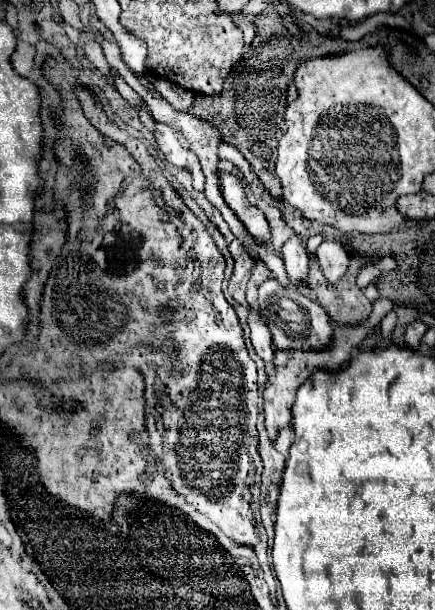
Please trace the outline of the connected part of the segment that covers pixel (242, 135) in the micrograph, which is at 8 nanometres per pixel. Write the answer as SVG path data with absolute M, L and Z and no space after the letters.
M255 17L255 29L257 33L249 53L235 65L231 77L227 77L223 85L223 91L211 97L197 95L191 113L197 117L207 117L213 125L217 125L223 141L235 145L249 161L263 187L275 199L281 199L283 191L279 177L275 175L275 149L285 129L281 113L281 87L285 85L285 79L293 77L291 67L297 65L299 57L323 57L329 55L327 47L335 45L329 37L319 35L309 23L303 23L303 37L293 35L281 23L281 17Z

